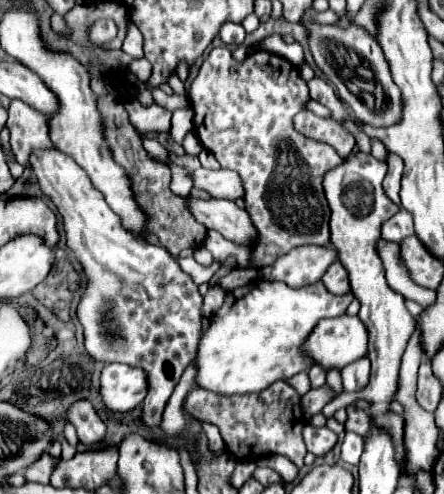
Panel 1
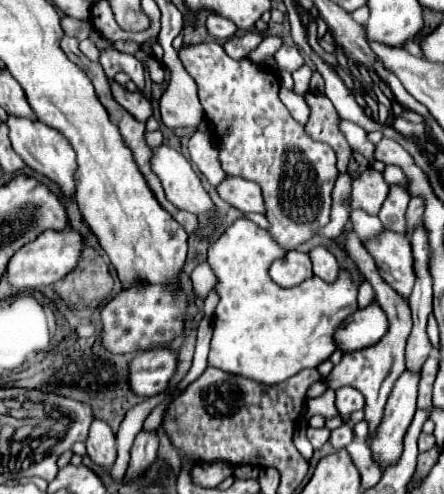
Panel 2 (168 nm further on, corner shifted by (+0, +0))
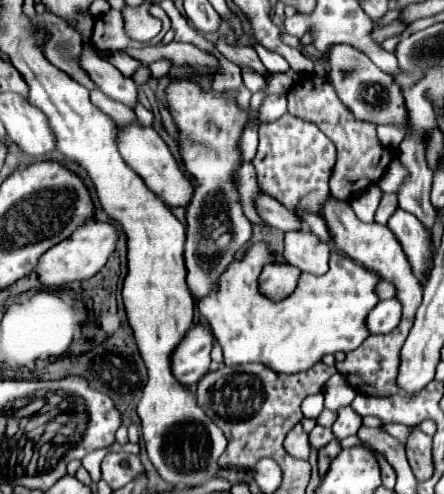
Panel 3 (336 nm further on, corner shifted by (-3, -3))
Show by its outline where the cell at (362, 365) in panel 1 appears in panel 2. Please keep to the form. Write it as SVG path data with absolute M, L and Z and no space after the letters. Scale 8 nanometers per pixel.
M351 387L337 389L335 407L337 407L337 413L339 413L339 417L343 421L347 421L353 411L363 409L363 405L365 405L365 399L363 399L363 395L357 389L351 389Z

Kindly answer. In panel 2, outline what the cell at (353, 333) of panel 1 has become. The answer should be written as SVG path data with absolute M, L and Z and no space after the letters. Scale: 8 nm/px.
M373 301L363 309L357 309L347 321L351 323L339 327L335 333L335 339L339 341L337 345L343 353L351 353L361 347L375 345L387 333L389 327L387 315L377 301Z

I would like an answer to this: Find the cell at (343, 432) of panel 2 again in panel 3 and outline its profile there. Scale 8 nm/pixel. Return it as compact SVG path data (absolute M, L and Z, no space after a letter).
M334 438L330 444L326 444L324 448L320 448L320 454L318 454L320 474L326 474L326 470L328 470L328 466L330 466L332 458L334 458L334 456L338 456L338 454L340 454L340 450L342 450L342 446L340 446L340 440L338 440L338 438Z

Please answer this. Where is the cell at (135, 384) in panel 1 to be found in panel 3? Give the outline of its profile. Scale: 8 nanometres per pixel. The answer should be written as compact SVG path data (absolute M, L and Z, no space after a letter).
M202 324L192 326L170 356L172 376L184 386L198 382L210 366L210 350L212 332Z

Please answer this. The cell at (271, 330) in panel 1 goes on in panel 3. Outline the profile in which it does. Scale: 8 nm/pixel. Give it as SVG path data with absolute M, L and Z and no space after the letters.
M252 242L244 256L218 276L212 294L198 302L200 314L210 320L214 336L224 350L226 366L262 362L278 374L296 374L318 364L326 354L352 352L368 338L364 320L378 304L374 288L380 278L374 272L332 252L330 270L324 276L302 274L288 298L272 302L258 286L258 276L270 262L276 262L270 246L266 242Z

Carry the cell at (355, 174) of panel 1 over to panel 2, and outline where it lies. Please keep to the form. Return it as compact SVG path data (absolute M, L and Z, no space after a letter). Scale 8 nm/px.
M367 169L353 179L351 209L363 209L369 215L377 215L387 195L389 195L389 187L383 175L375 169Z

